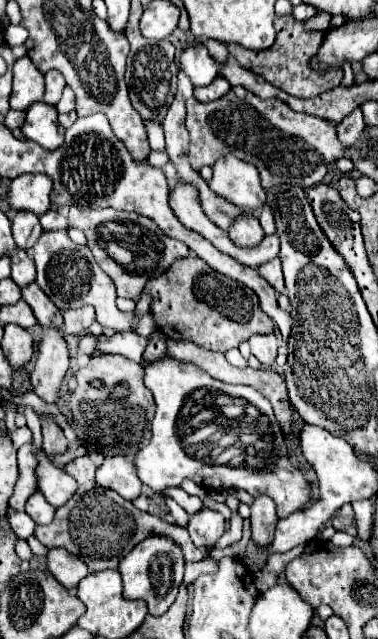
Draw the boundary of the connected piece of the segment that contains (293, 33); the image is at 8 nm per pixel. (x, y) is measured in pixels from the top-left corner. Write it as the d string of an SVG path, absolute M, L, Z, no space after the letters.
M276 16L274 20L274 28L276 28L276 42L272 48L264 50L264 52L254 52L254 50L246 50L238 44L230 44L230 56L236 58L246 70L252 70L254 74L266 78L272 86L298 96L298 98L316 98L322 92L328 92L332 88L336 88L342 80L342 70L340 68L332 68L328 72L316 72L310 68L310 58L318 52L324 34L322 32L306 32L304 30L304 22L294 20L292 16Z

